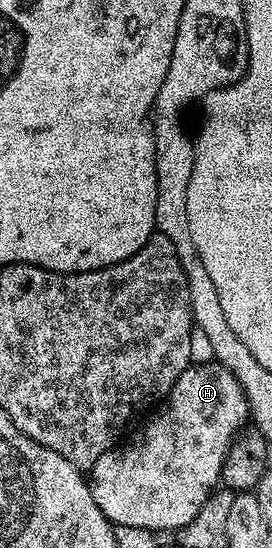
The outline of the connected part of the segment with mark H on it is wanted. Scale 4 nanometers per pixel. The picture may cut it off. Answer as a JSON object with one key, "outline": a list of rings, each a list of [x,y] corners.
{"outline":[[[216,363],[209,365],[190,364],[179,375],[164,402],[165,410],[141,433],[141,438],[130,449],[114,447],[107,450],[93,464],[88,478],[89,490],[93,493],[99,511],[114,526],[126,525],[160,531],[180,531],[198,515],[203,503],[221,479],[221,468],[227,451],[233,445],[233,438],[246,428],[250,420],[249,401],[243,387],[227,371],[227,367]]]}

